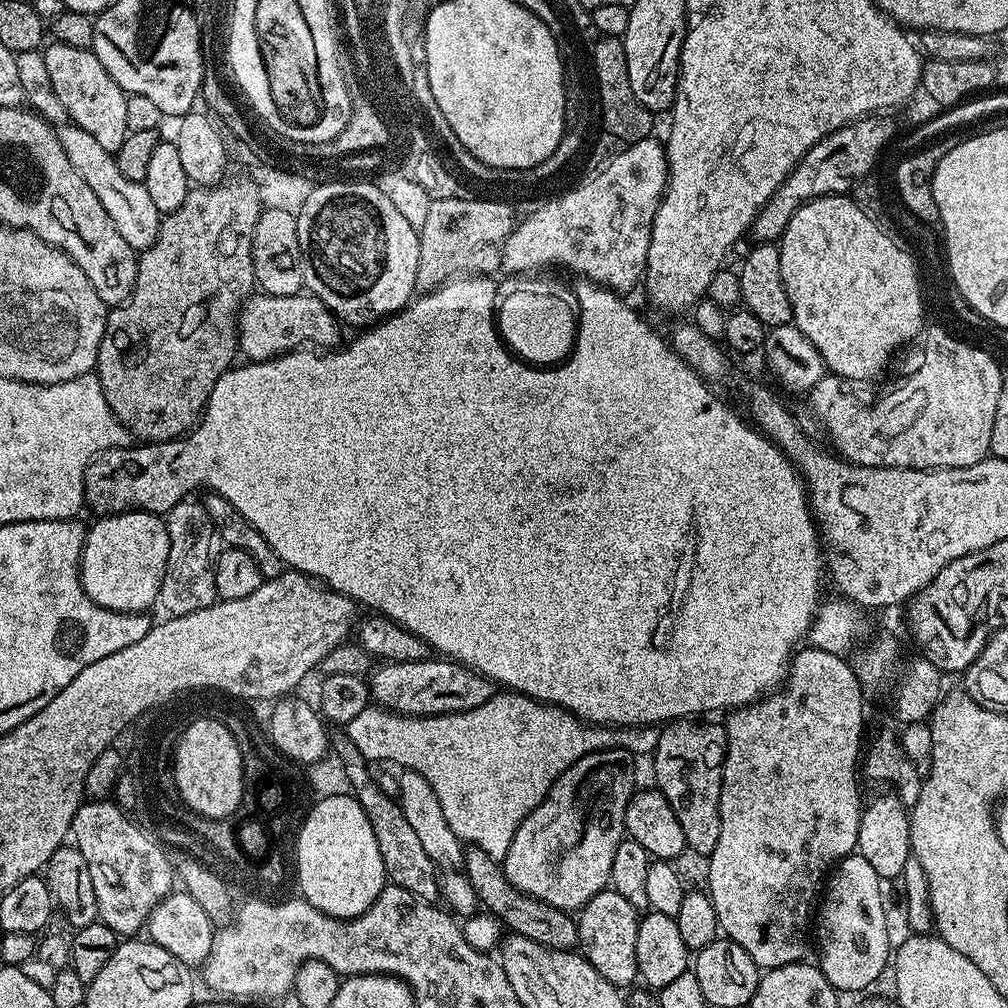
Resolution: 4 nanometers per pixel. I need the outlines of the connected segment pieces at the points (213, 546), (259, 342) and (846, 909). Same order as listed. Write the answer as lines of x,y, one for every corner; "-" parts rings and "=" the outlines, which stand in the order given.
189,498
178,502
166,513
170,554
166,558
166,574
162,578
158,604
172,616
194,614
194,610
202,610
218,599
214,570
222,551
220,532
203,503
194,501
=
253,294
240,305
238,317
238,348
249,361
273,360
285,352
303,349
307,340
317,340
320,346
341,343
337,317
329,312
321,300
311,294
298,296
270,296
=
859,854
844,857
831,869
827,877
826,887
818,904
818,912
820,908
818,966
837,993
860,992
863,988
870,987
883,974
887,964
889,967
888,916
884,913
884,896
880,893
880,885
882,879
874,867

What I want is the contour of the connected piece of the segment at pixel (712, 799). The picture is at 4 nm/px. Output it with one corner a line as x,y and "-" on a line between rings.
684,718
669,723
661,731
658,746
651,757
652,768
656,771
655,787
666,798
666,802
670,802
670,810
678,814
685,845
691,851
709,857
714,846
718,846
718,830
722,830
720,795
724,755
728,753
728,735
724,732
723,723
692,723
696,722

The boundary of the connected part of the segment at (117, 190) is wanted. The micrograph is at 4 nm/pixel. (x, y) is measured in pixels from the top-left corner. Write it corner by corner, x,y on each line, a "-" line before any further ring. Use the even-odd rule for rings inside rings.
71,122
59,125
56,128
56,137
62,150
66,150
66,158
70,158
70,166
74,166
78,174
82,174
86,186
94,190
98,202
102,202
106,209
106,214
110,214
110,222
118,226
118,234
122,234
126,246
137,250
149,248
158,238
162,219
162,213
150,198
150,190
146,190
143,183
130,182
130,178
125,178
122,170
118,170
115,155
107,152
92,135
86,134
86,130
78,125

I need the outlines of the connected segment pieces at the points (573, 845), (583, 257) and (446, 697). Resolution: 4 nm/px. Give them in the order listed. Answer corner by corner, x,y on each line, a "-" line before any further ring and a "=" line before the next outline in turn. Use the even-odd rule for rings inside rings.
621,748
591,752
574,762
574,766
570,766
552,783
543,802
526,814
510,842
510,850
506,850
502,857
506,878
519,892
572,914
590,902
594,894
609,887
608,875
610,865
614,863
614,850
618,850
621,840
626,836
624,815
638,788
636,764
637,757
=
656,138
647,140
633,140
628,148
622,150
622,154
618,154
618,158
614,158
612,164
607,164
605,168
600,169
595,174
589,175
583,182
571,187
568,191
563,191
560,196
556,196
553,200
546,202
546,206
542,210
531,215
531,219
526,219
527,224
519,227
512,240
506,238
504,243
504,259
503,267
512,274
532,274
537,270
548,270
551,264
557,264
560,268
569,268
572,272
584,276
585,281
599,284
602,288
610,288
613,292
628,294
632,287
641,283
644,271
648,265
648,251
650,250
650,234
652,233
652,223
654,222
654,214
660,205
660,199
664,196
664,188
668,184
668,162
666,159
666,148
663,143
660,144
=
447,658
397,664
384,662
379,667
370,676
371,699
379,707
386,708
389,712
400,712
404,716
445,716
478,710
482,702
490,702
490,698
494,698
498,691
496,681

